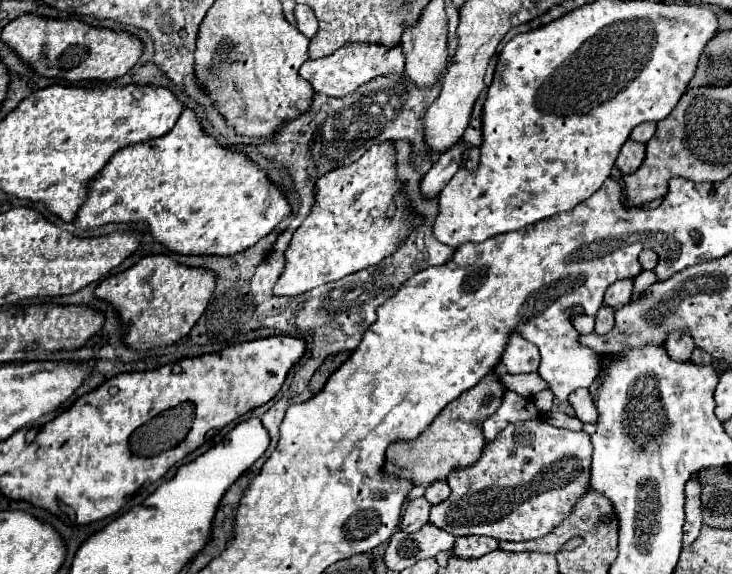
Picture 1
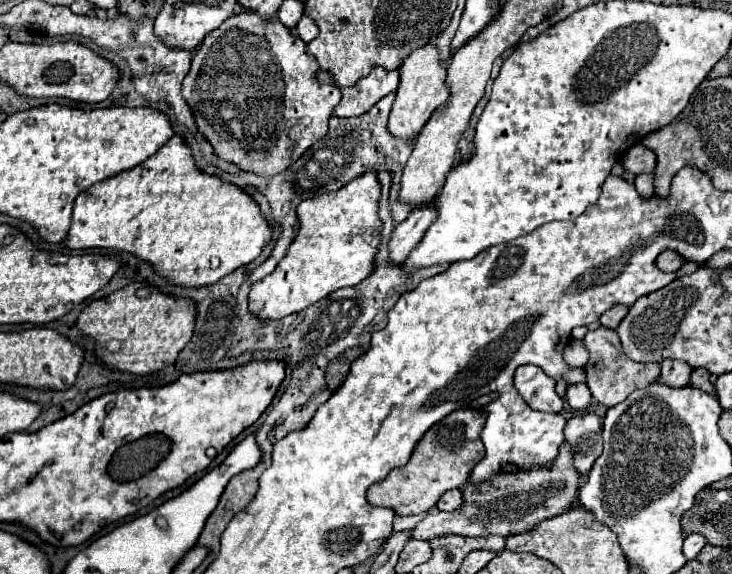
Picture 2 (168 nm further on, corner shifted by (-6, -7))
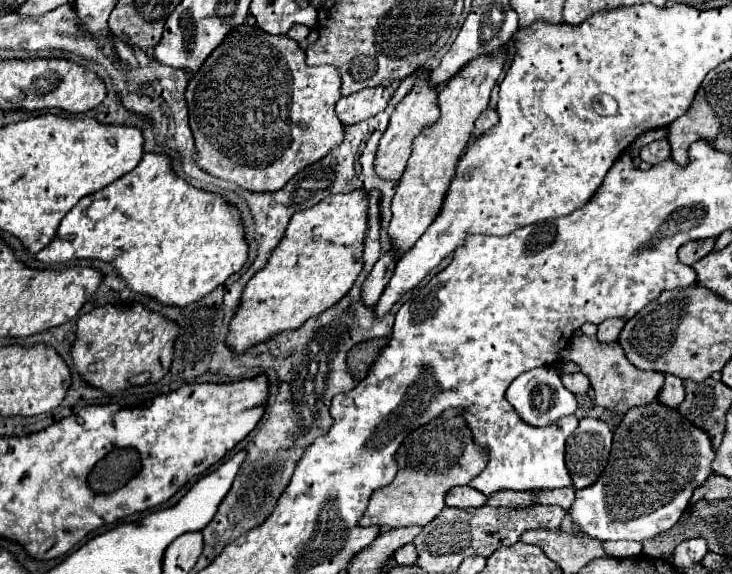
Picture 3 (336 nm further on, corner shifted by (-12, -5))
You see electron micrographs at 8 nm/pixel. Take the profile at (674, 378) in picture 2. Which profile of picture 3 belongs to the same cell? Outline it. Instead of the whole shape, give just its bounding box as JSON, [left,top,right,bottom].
[658,375,686,407]

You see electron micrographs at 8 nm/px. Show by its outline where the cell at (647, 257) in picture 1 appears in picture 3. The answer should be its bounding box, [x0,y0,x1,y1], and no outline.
[678,239,714,265]

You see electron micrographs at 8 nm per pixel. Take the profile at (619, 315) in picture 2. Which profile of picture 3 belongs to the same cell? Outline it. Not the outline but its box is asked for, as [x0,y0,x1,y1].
[596,317,626,343]

